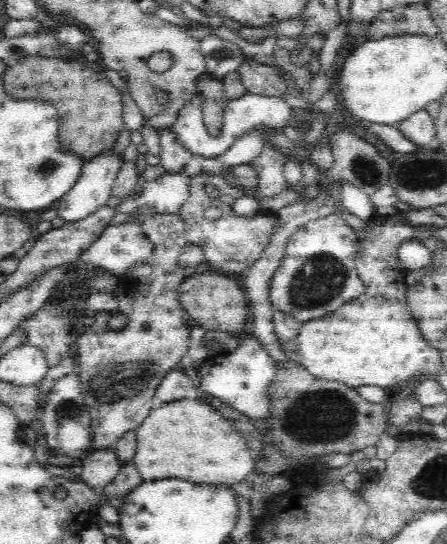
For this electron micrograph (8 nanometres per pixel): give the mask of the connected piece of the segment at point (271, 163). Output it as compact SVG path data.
M264 146L260 156L253 162L258 182L252 194L258 198L272 198L282 190L288 189L284 178L284 165L287 156L276 147Z

